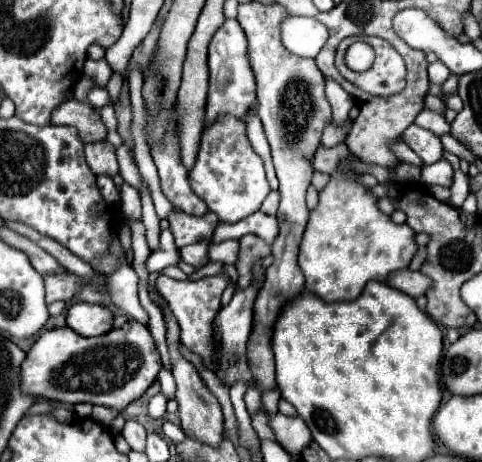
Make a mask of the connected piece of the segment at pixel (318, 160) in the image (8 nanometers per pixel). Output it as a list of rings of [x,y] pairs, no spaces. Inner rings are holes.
[[[319,146],[315,158],[313,158],[313,168],[319,172],[327,172],[331,174],[337,168],[337,162],[341,158],[345,158],[347,148],[345,146],[335,146],[335,148],[323,148]]]

